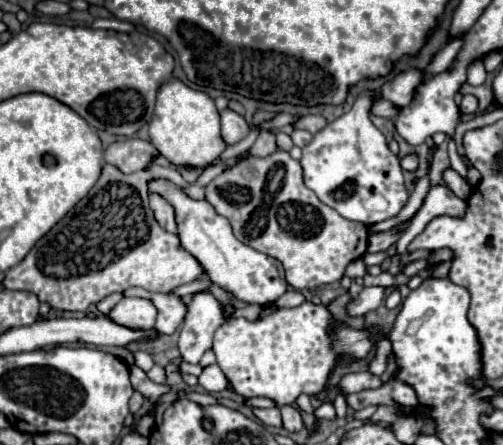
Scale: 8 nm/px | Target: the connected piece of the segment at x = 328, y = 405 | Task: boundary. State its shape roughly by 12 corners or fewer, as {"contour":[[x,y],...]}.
{"contour":[[322,402],[314,412],[317,419],[333,420],[331,402]]}

